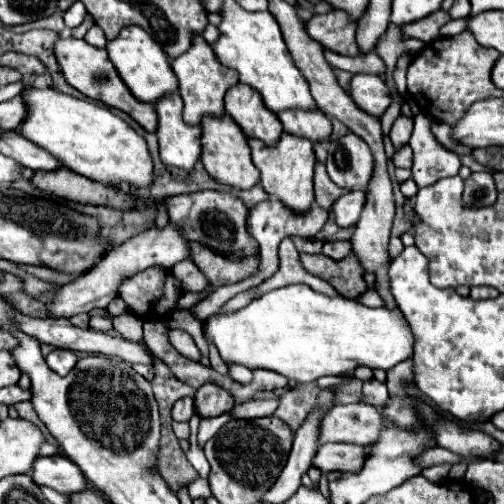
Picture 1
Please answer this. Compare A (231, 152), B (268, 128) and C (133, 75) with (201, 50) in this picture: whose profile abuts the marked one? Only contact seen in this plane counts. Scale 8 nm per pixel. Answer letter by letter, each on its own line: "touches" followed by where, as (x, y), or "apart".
A: touches (211, 116)
B: touches (225, 94)
C: touches (175, 75)

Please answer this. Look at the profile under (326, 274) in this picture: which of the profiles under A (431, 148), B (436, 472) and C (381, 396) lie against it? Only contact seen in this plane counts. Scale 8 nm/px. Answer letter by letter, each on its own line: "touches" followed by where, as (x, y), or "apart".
A: apart
B: apart
C: apart

